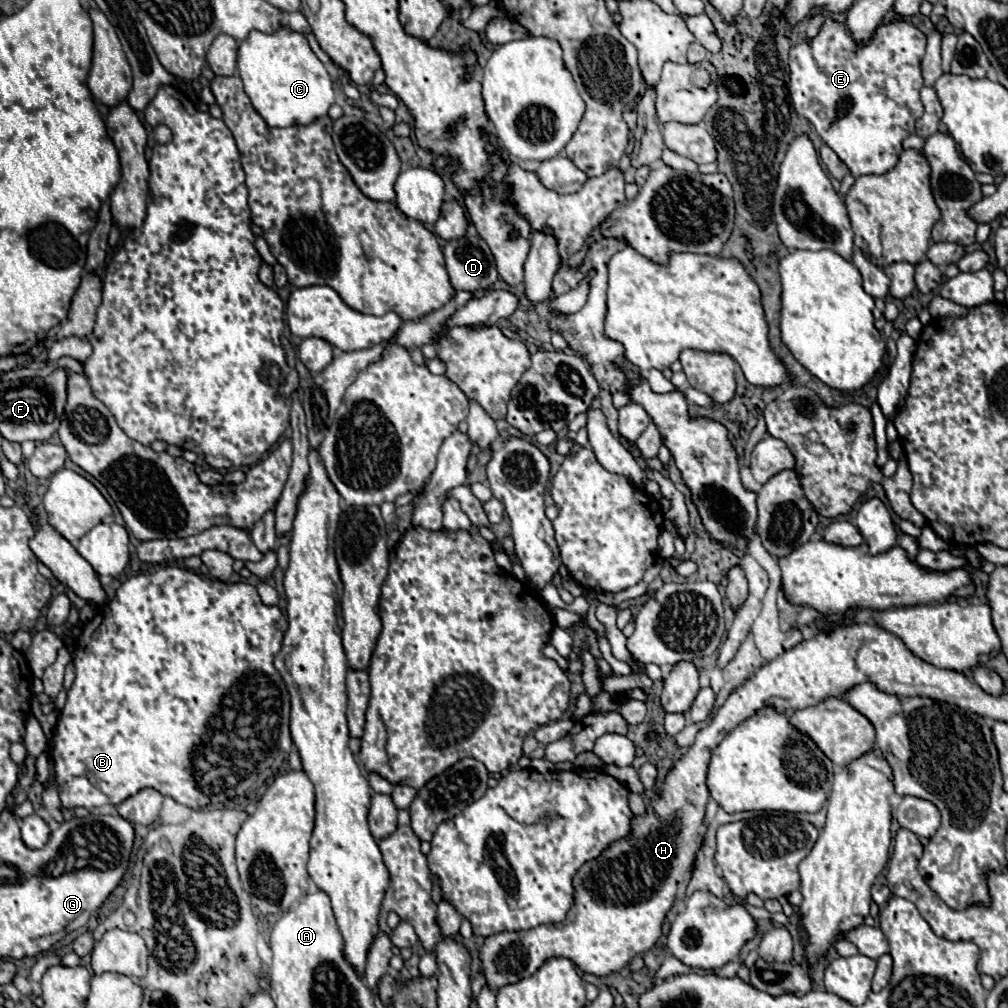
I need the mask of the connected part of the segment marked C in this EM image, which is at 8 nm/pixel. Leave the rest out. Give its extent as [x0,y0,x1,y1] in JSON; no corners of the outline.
[238,27,334,127]

